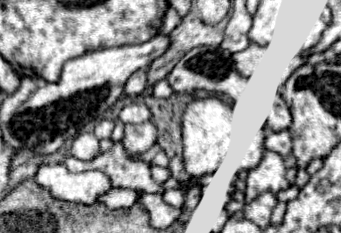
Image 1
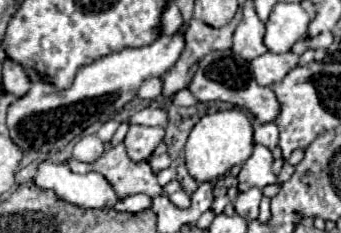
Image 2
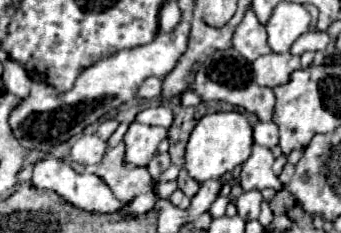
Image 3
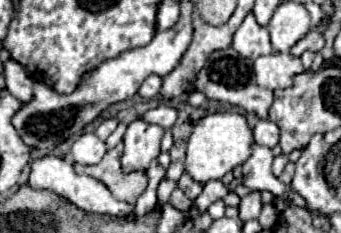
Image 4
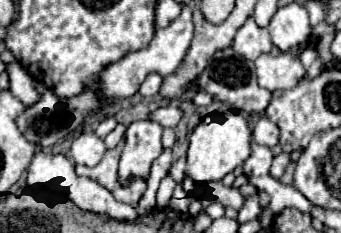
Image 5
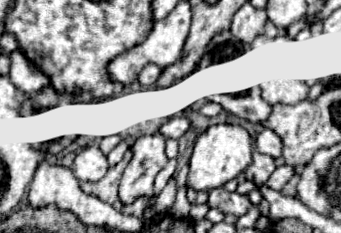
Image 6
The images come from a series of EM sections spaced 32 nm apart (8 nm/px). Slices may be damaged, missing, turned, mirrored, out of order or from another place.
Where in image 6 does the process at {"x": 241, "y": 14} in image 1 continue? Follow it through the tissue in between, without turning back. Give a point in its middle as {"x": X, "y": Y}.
{"x": 248, "y": 23}

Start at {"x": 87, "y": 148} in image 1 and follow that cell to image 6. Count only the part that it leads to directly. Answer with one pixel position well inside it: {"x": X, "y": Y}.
{"x": 91, "y": 165}

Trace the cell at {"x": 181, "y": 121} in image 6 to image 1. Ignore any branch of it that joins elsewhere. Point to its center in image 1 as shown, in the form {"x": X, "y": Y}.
{"x": 137, "y": 112}

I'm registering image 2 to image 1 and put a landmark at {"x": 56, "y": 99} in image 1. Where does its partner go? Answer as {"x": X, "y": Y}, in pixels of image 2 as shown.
{"x": 62, "y": 102}

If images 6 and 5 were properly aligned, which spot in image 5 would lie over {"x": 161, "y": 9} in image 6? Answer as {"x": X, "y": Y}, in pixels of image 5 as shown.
{"x": 163, "y": 17}

